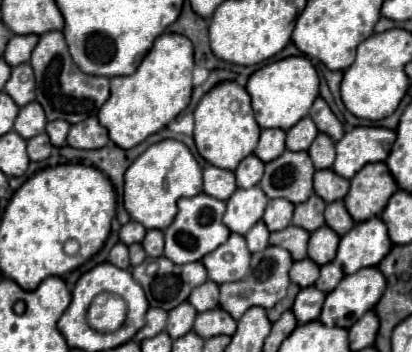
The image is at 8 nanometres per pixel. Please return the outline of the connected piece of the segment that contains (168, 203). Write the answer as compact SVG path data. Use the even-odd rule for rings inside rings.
M162 140L152 144L134 164L126 170L124 206L132 220L140 222L146 230L166 230L178 208L176 202L182 196L196 196L202 192L202 170L192 152L178 140Z

